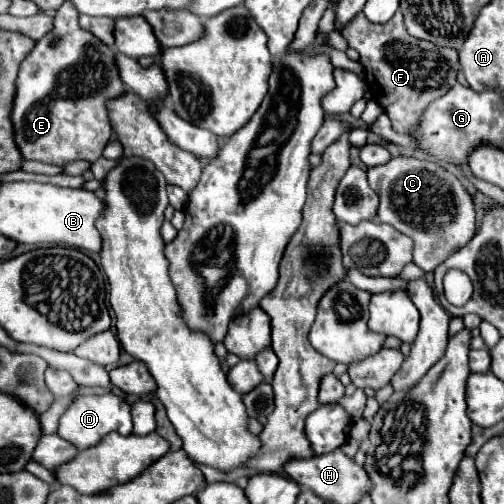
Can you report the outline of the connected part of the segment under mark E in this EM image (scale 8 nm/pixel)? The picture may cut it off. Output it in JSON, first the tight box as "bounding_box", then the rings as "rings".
{"bounding_box":[12,1,124,165],"rings":[[[70,1],[58,7],[54,15],[54,27],[48,31],[22,61],[18,79],[16,79],[16,97],[12,103],[12,127],[16,133],[16,147],[24,159],[34,159],[42,163],[66,165],[70,161],[86,159],[96,161],[108,139],[110,139],[110,121],[106,111],[106,101],[124,93],[124,83],[120,81],[118,69],[114,65],[114,53],[90,31],[78,25],[78,11]]]}

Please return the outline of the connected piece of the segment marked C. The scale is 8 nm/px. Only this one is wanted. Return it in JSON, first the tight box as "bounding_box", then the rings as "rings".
{"bounding_box":[366,157,476,271],"rings":[[[394,157],[390,163],[366,171],[370,187],[378,193],[378,221],[392,225],[414,243],[414,263],[422,271],[434,271],[452,253],[460,251],[476,233],[472,197],[460,181],[440,165],[414,157]]]}

